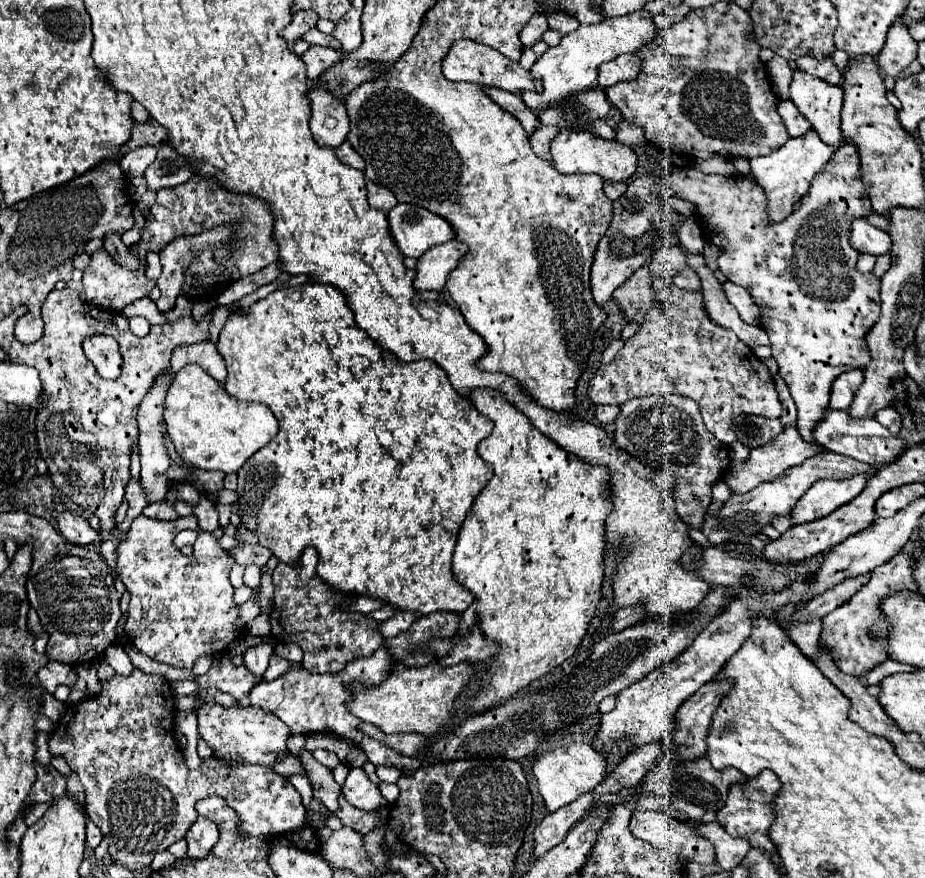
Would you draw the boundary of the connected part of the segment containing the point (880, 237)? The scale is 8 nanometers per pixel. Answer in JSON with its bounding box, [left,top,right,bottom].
[850,218,890,256]

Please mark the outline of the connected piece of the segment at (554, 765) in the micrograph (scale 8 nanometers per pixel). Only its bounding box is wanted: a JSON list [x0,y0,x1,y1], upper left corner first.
[532,742,606,812]

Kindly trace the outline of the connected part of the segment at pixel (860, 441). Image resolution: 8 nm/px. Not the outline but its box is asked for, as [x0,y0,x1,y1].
[812,408,902,464]

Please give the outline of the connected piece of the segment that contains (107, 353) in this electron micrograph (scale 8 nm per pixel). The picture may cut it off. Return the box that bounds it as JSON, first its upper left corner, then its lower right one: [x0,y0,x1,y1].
[84,336,122,378]

